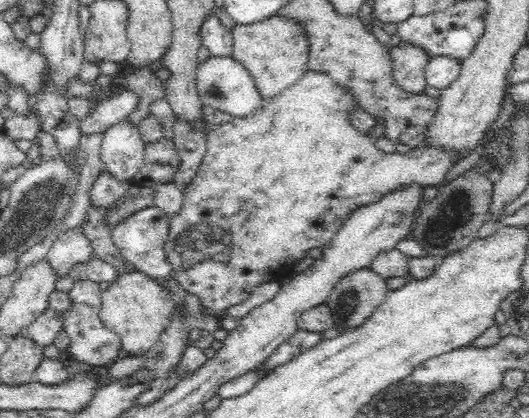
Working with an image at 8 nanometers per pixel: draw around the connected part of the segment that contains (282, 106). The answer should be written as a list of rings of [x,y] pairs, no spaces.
[[[308,70],[281,95],[271,99],[264,98],[262,107],[254,109],[248,115],[232,117],[228,122],[211,128],[205,134],[207,151],[200,167],[201,171],[196,178],[192,179],[192,183],[184,189],[182,213],[170,218],[170,239],[164,245],[164,252],[166,252],[168,262],[172,264],[172,273],[169,276],[176,279],[188,293],[198,295],[206,308],[206,313],[220,318],[230,307],[246,301],[252,289],[259,283],[266,283],[266,281],[283,282],[286,280],[292,275],[297,262],[300,259],[304,259],[310,249],[314,249],[314,247],[321,248],[326,245],[327,241],[331,240],[335,231],[355,207],[372,203],[389,191],[408,184],[436,185],[442,180],[444,174],[460,161],[458,156],[446,154],[442,150],[423,149],[420,147],[413,148],[406,155],[381,151],[374,145],[374,140],[369,140],[367,136],[360,134],[350,122],[350,111],[361,109],[361,105],[358,105],[358,103],[357,97],[347,91],[342,83],[336,83],[332,80],[328,73],[317,73],[316,71]]]

